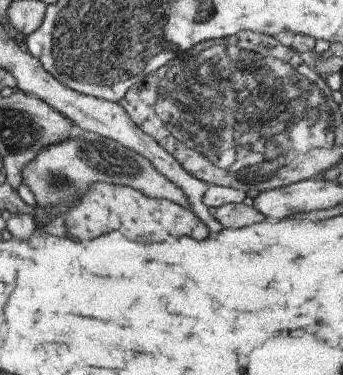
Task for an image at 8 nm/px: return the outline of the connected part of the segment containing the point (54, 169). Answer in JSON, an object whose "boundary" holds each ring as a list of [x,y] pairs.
{"boundary":[[[82,133],[81,136],[69,137],[39,149],[39,153],[27,165],[23,165],[21,179],[33,194],[36,205],[54,214],[60,214],[60,211],[67,213],[67,209],[87,193],[91,183],[132,187],[145,197],[169,200],[193,213],[183,191],[157,173],[147,159],[95,133]]]}

